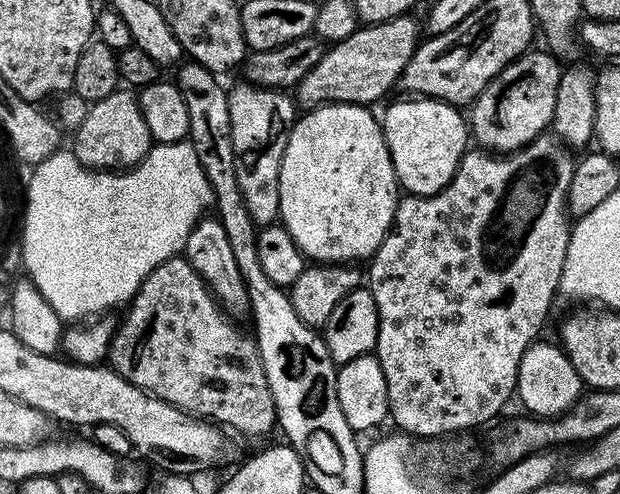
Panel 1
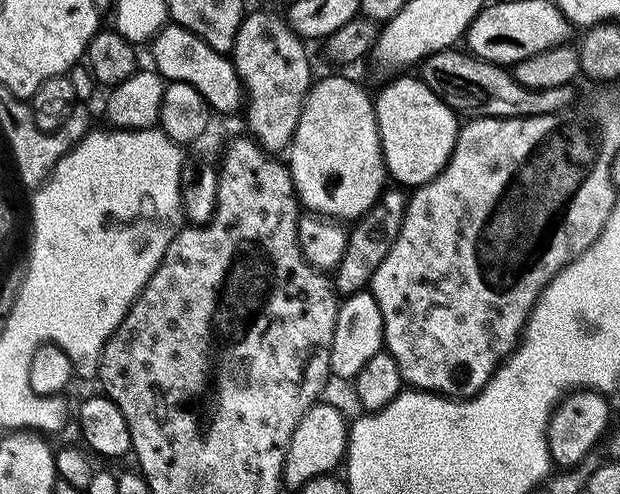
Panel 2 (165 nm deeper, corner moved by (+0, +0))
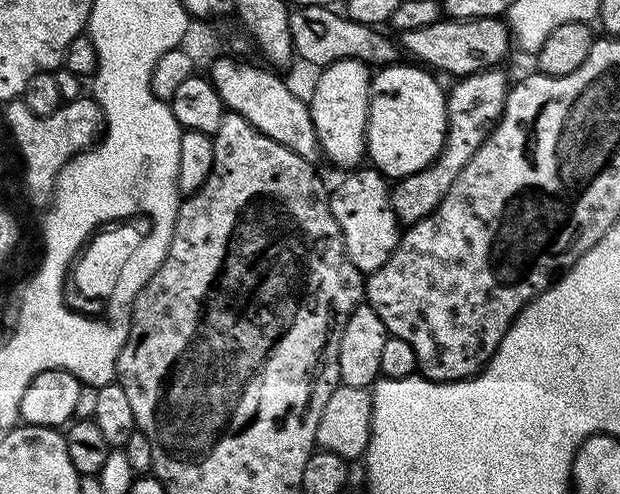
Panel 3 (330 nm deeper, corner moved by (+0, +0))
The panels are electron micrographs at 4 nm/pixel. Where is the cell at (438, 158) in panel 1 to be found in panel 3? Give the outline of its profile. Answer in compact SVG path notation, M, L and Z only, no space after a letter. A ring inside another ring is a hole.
M404 63L381 67L373 75L372 99L368 102L366 156L376 171L389 178L409 176L425 168L442 150L448 129L445 89L440 89L436 76L427 67Z

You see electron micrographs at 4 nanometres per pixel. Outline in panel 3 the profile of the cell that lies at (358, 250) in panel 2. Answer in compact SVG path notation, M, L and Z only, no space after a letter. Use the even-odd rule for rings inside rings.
M499 67L485 68L483 71L461 76L456 85L447 89L448 97L448 129L444 135L442 150L422 170L409 176L401 176L391 185L392 205L401 225L411 226L422 218L426 218L450 194L450 186L458 179L458 174L470 162L484 144L489 132L495 128L504 113L504 103L508 97L510 79Z

